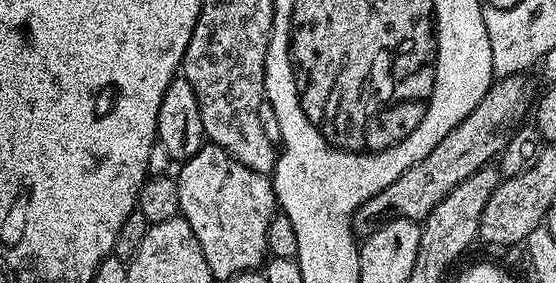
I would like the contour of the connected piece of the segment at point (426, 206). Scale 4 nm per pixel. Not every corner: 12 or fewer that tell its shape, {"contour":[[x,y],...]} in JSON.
{"contour":[[496,78],[431,155],[353,216],[364,239],[425,216],[501,154],[526,120],[533,81]]}

